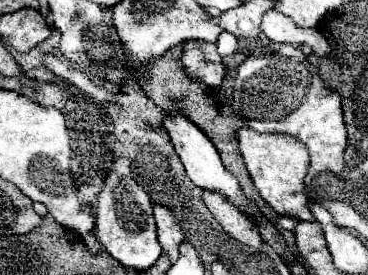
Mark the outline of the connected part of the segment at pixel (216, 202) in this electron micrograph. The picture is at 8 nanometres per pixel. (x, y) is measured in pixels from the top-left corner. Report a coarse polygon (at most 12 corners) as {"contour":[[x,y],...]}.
{"contour":[[204,191],[206,207],[242,245],[262,249],[258,229],[220,193]]}

